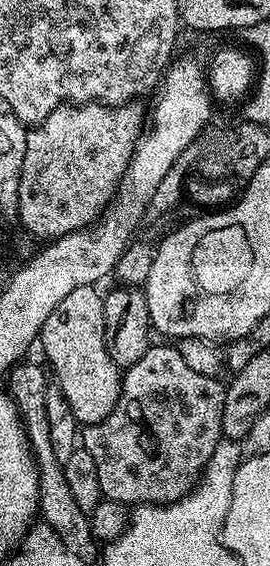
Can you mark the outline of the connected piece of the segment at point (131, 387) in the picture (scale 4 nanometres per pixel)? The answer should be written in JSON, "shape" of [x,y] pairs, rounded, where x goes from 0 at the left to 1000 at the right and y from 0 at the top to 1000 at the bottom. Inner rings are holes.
{"shape":[[[559,610],[544,617],[544,624],[530,624],[530,631],[515,631],[515,638],[500,638],[500,645],[459,650],[448,664],[448,693],[426,723],[411,723],[411,730],[381,744],[326,749],[296,763],[296,788],[322,800],[337,800],[337,809],[352,814],[352,830],[367,836],[374,873],[411,885],[441,885],[467,892],[533,892],[544,889],[641,889],[652,882],[678,880],[681,875],[700,873],[730,859],[763,822],[781,814],[781,807],[796,800],[804,784],[822,781],[819,753],[826,751],[826,708],[833,707],[837,678],[830,675],[815,677],[804,666],[789,663],[722,659],[722,652],[707,652],[707,645],[693,645],[693,638],[678,638],[678,631],[656,622],[652,611],[611,611],[626,613]]]}

